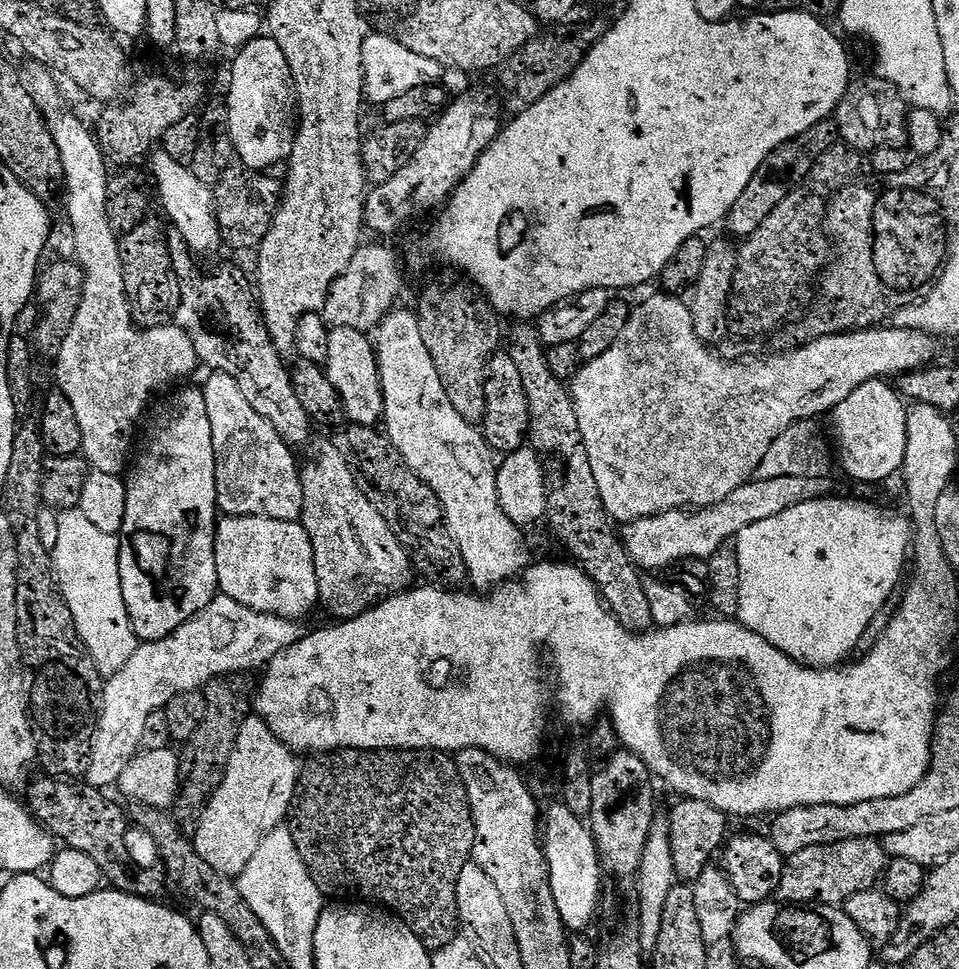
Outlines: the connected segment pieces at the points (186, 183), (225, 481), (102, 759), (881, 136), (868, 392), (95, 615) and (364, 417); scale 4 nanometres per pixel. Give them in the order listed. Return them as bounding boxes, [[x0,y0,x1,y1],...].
[[151,150,220,248],[202,372,304,521],[87,592,302,790],[834,78,910,154],[830,379,909,484],[50,508,129,642],[324,327,384,427]]

